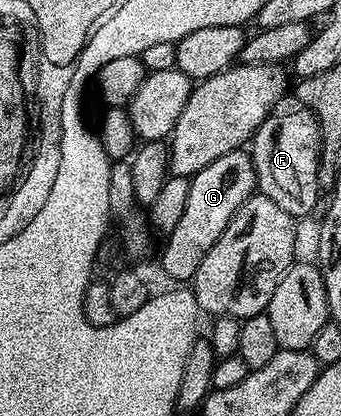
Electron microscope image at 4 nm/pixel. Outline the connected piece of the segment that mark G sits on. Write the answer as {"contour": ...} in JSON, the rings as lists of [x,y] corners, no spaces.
{"contour":[[[243,148],[231,149],[226,155],[222,155],[222,159],[214,159],[214,163],[210,163],[210,167],[194,174],[190,178],[188,186],[190,195],[186,195],[186,208],[182,210],[182,220],[174,226],[172,233],[167,234],[165,241],[168,242],[165,243],[164,254],[160,257],[160,265],[164,268],[165,275],[173,277],[176,280],[173,282],[176,283],[191,282],[198,271],[198,263],[202,263],[202,259],[206,259],[206,251],[210,251],[210,247],[214,247],[214,243],[218,243],[222,231],[226,231],[226,227],[232,216],[238,211],[238,207],[242,207],[242,203],[246,203],[246,199],[257,192],[256,168],[252,162],[251,152],[245,151]]]}

